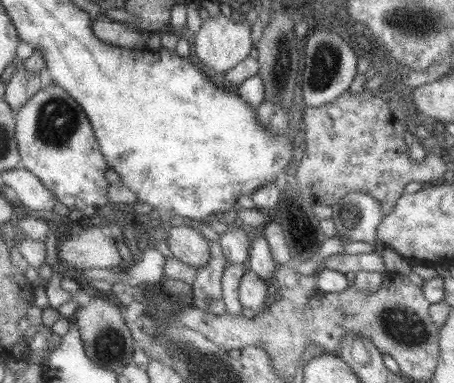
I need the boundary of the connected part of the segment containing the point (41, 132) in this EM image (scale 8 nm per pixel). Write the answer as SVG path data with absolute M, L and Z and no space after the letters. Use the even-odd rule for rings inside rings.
M50 82L28 100L16 115L21 165L37 174L46 189L54 193L57 202L70 211L78 210L89 218L98 215L109 201L110 184L104 178L109 164L81 105L62 87Z

